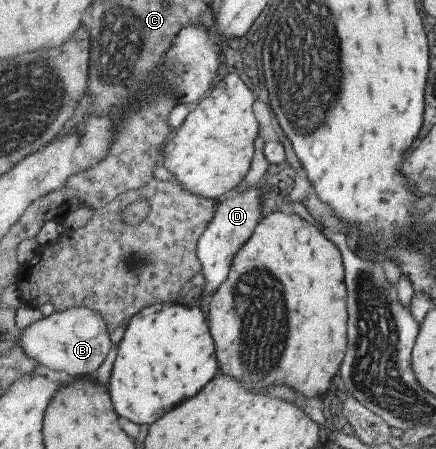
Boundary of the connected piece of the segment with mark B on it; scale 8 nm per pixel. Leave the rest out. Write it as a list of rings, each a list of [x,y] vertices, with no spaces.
[[[70,307],[30,324],[20,338],[24,352],[49,370],[65,371],[72,377],[95,377],[112,350],[106,320],[89,308]]]

